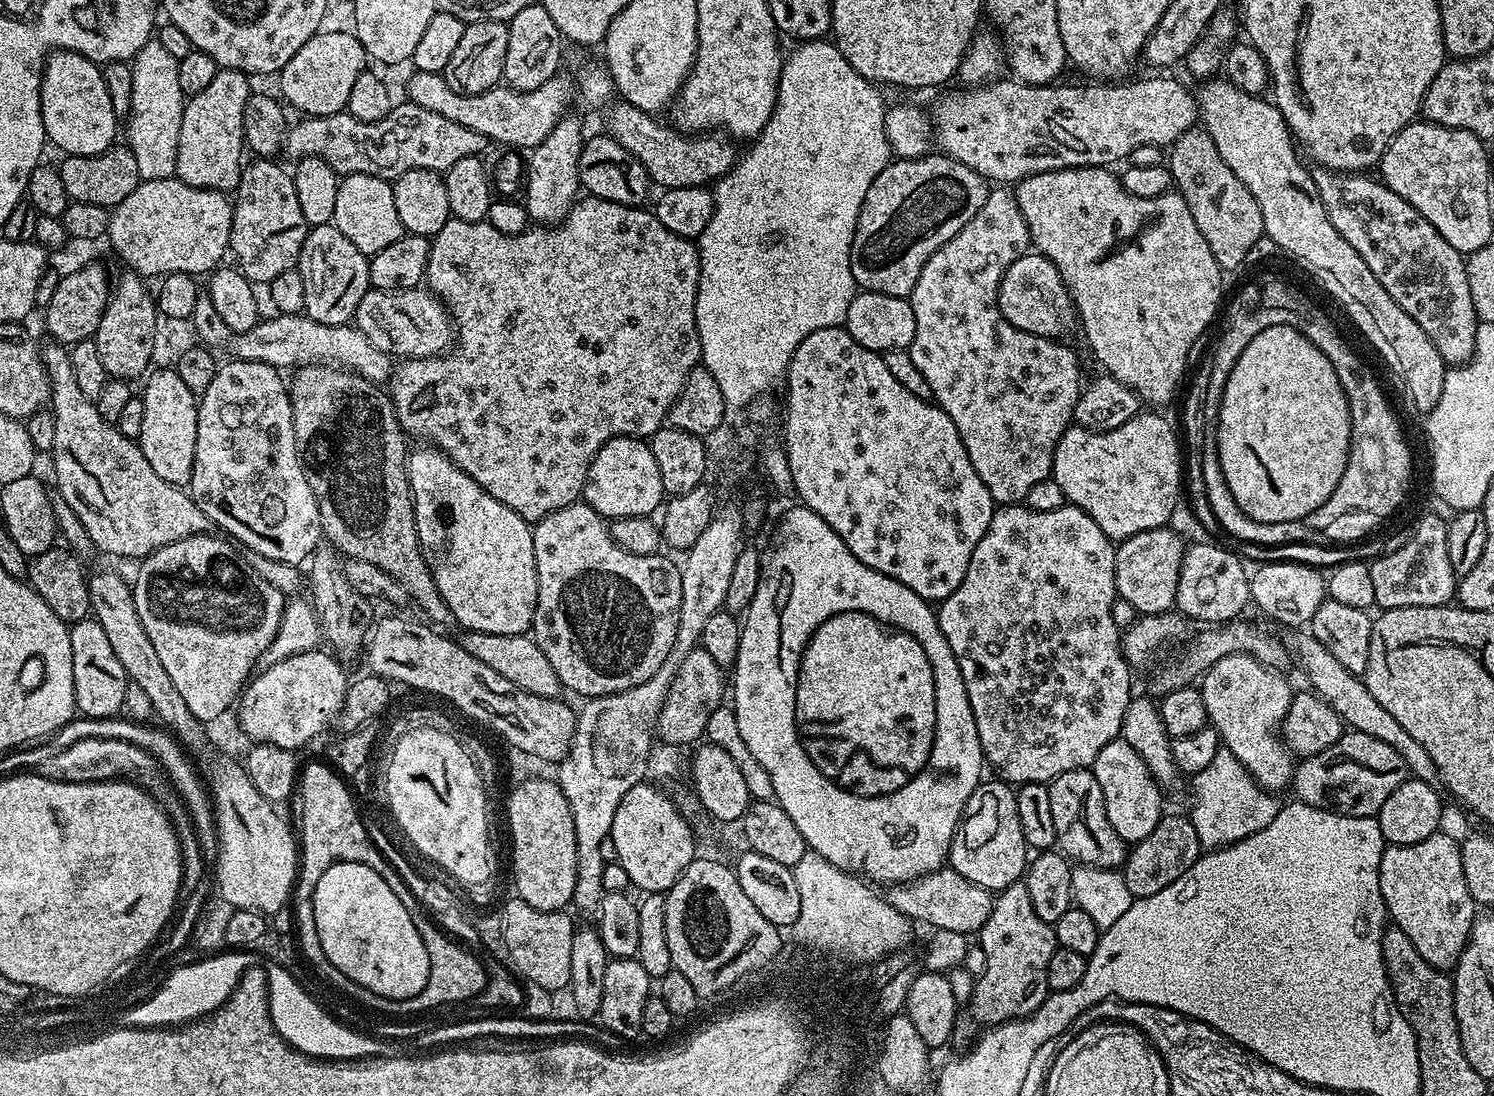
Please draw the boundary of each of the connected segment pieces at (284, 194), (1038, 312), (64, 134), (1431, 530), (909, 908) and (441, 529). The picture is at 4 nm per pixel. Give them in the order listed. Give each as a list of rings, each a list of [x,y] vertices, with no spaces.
[[[256,158],[251,162],[243,165],[240,182],[234,189],[230,252],[236,255],[234,264],[242,275],[253,285],[266,286],[278,274],[286,274],[286,270],[299,265],[302,242],[310,225],[302,218],[292,172],[272,158]]]
[[[1029,250],[1010,262],[998,290],[998,307],[1010,326],[1018,326],[1018,330],[1026,330],[1030,334],[1064,338],[1067,332],[1078,328],[1076,305],[1072,303],[1062,274],[1058,274],[1054,262],[1035,250]]]
[[[53,50],[44,62],[42,86],[40,87],[40,109],[44,134],[61,148],[61,153],[70,156],[93,156],[102,154],[117,143],[116,140],[116,108],[112,105],[112,92],[104,81],[101,65],[94,60],[87,60],[77,52]]]
[[[1424,516],[1413,526],[1408,541],[1401,548],[1393,547],[1371,561],[1370,575],[1374,582],[1377,609],[1410,606],[1442,608],[1455,597],[1458,577],[1450,566],[1450,554],[1446,547],[1447,529],[1448,520],[1445,517]]]
[[[951,866],[928,872],[907,884],[895,884],[887,891],[886,898],[900,913],[906,914],[913,921],[922,920],[933,929],[952,930],[967,936],[979,933],[989,920],[995,904],[993,893],[962,877]]]
[[[435,446],[408,452],[408,483],[414,502],[420,553],[428,563],[428,572],[438,586],[438,594],[450,606],[457,625],[470,632],[525,635],[532,627],[538,602],[538,570],[534,562],[533,525],[522,519],[510,506],[502,506],[498,498],[490,498],[470,474],[452,462]]]

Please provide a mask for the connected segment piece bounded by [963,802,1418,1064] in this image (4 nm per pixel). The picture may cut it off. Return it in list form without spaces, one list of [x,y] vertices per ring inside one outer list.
[[[1285,803],[1277,817],[1265,829],[1228,847],[1205,851],[1196,859],[1194,866],[1190,866],[1190,870],[1186,870],[1186,874],[1182,874],[1178,882],[1170,882],[1166,890],[1133,899],[1130,910],[1126,910],[1126,914],[1122,914],[1122,918],[1118,918],[1114,926],[1101,931],[1098,946],[1094,954],[1088,957],[1086,974],[1082,974],[1082,982],[1078,982],[1078,986],[1070,990],[1049,992],[1038,1010],[1020,1020],[1007,1020],[1004,1024],[985,1027],[981,1031],[984,1033],[981,1034],[980,1041],[963,1053],[965,1058],[1034,1062],[1034,1054],[1038,1054],[1041,1046],[1051,1040],[1059,1041],[1060,1035],[1071,1029],[1078,1014],[1090,1010],[1090,1006],[1098,1002],[1115,998],[1131,1000],[1133,1004],[1162,1006],[1192,1020],[1200,1020],[1241,1048],[1247,1048],[1252,1055],[1260,1057],[1267,1064],[1273,1064],[1275,1060],[1418,1060],[1416,1035],[1396,1004],[1382,956],[1382,938],[1389,914],[1380,889],[1380,863],[1386,847],[1380,821],[1376,816],[1343,816],[1309,804],[1291,803]]]

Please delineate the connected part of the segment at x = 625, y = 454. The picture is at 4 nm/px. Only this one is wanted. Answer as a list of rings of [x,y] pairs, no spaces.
[[[615,436],[605,442],[592,459],[582,500],[599,516],[615,518],[652,516],[655,508],[657,511],[661,507],[665,496],[662,478],[658,474],[658,462],[654,462],[651,447],[634,436]]]

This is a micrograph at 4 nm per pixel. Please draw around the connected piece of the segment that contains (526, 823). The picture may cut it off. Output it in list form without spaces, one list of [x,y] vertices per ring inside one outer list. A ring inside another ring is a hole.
[[[541,778],[522,781],[515,785],[508,796],[508,828],[512,831],[512,876],[516,879],[515,895],[526,901],[534,910],[559,912],[572,904],[576,879],[572,877],[572,838],[574,818],[570,814],[570,802],[562,794],[555,779]]]

